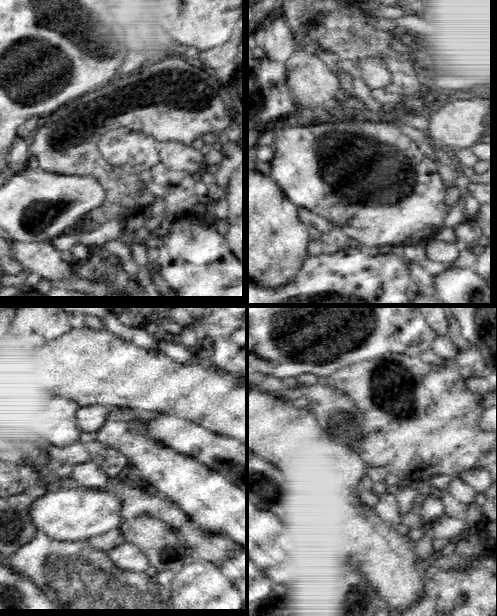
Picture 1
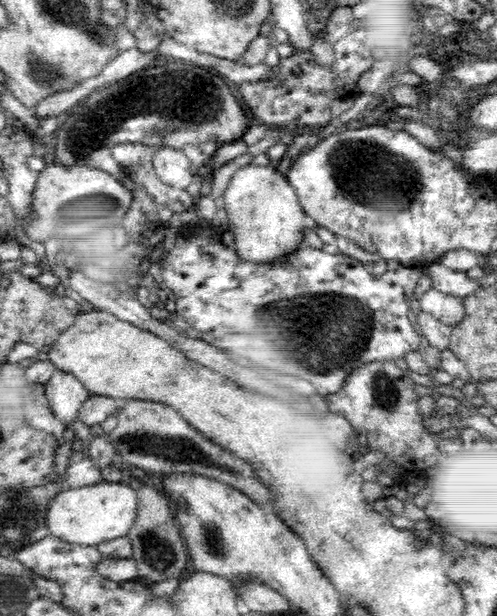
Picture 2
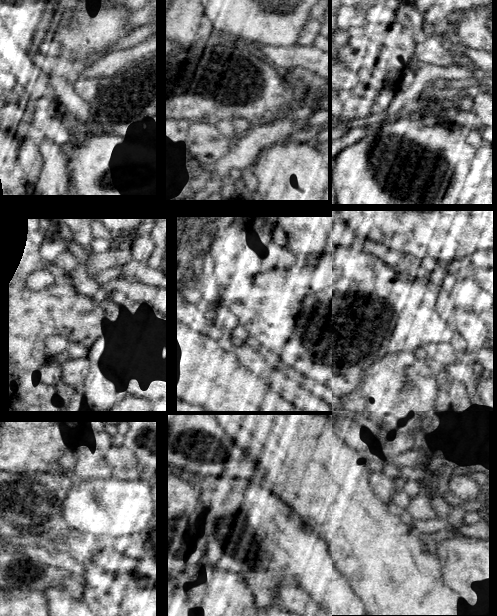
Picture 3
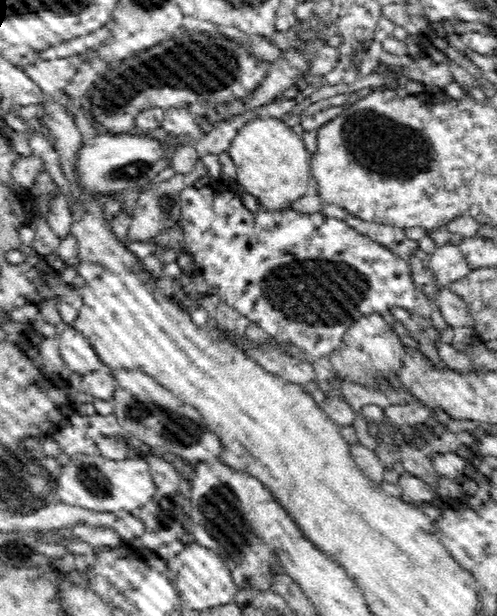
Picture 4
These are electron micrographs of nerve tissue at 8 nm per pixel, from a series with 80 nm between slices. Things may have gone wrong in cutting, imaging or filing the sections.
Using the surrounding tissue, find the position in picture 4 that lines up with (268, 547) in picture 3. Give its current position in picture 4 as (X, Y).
(248, 520)

